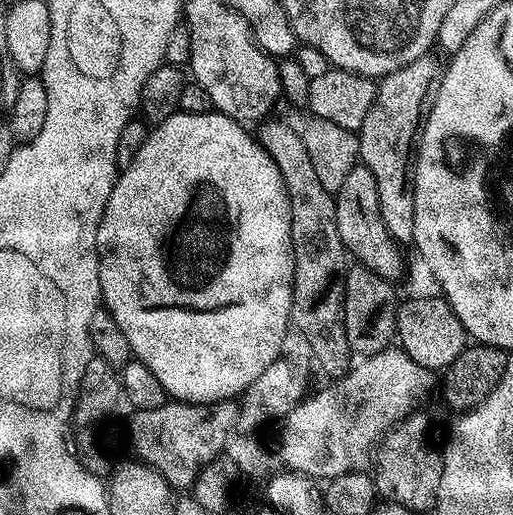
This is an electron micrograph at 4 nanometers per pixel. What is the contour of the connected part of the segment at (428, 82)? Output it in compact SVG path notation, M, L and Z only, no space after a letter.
M426 56L409 66L396 70L380 79L377 99L359 131L361 139L360 161L375 176L379 192L379 208L392 233L401 236L413 225L413 192L411 189L411 159L415 143L423 126L427 99L439 78L439 66L433 56Z

